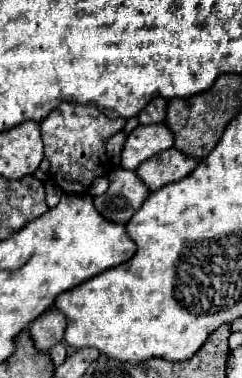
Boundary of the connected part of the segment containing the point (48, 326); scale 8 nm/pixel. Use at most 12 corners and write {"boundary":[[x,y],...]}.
{"boundary":[[53,308],[27,332],[39,352],[63,342],[65,318]]}

